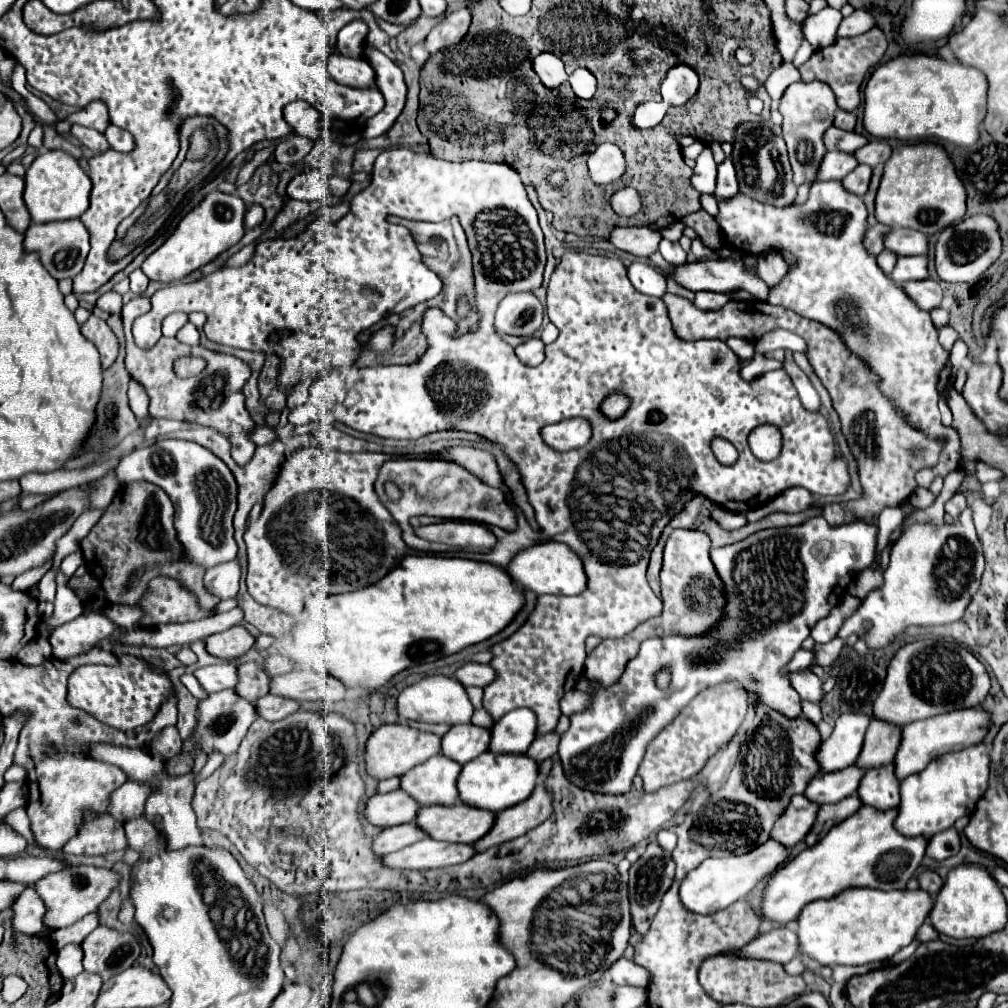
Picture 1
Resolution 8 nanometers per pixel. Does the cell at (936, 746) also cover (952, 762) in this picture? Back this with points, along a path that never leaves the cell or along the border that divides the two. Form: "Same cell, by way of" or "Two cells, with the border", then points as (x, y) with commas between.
Two cells, with the border (900, 781), (912, 774), (922, 772), (924, 768), (928, 767), (928, 764), (932, 763), (932, 760), (948, 752), (957, 752), (984, 742)

